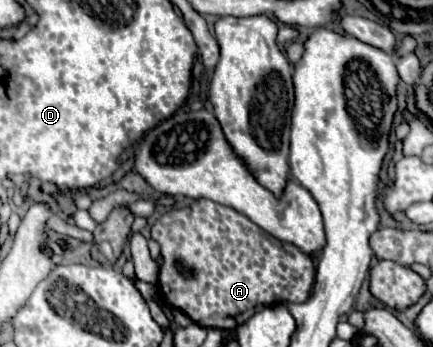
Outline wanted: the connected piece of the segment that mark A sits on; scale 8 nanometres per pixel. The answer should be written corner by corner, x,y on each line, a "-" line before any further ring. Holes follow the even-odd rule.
198,199
184,209
166,211
152,225
152,239
158,241
161,246
162,263
159,268
158,285
164,295
164,301
174,309
186,311
202,327
216,327
224,331
236,329
254,313
274,303
304,303
314,287
316,269
306,253
302,253
292,243
284,243
272,237
232,207
214,203
210,199
-
176,263
182,263
186,269
192,269
194,275
184,277
176,269

